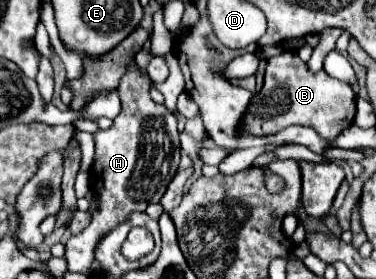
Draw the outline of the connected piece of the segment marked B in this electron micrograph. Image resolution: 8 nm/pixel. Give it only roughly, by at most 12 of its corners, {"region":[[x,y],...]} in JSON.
{"region":[[294,50],[268,60],[244,130],[290,124],[332,140],[352,124],[348,82]]}

